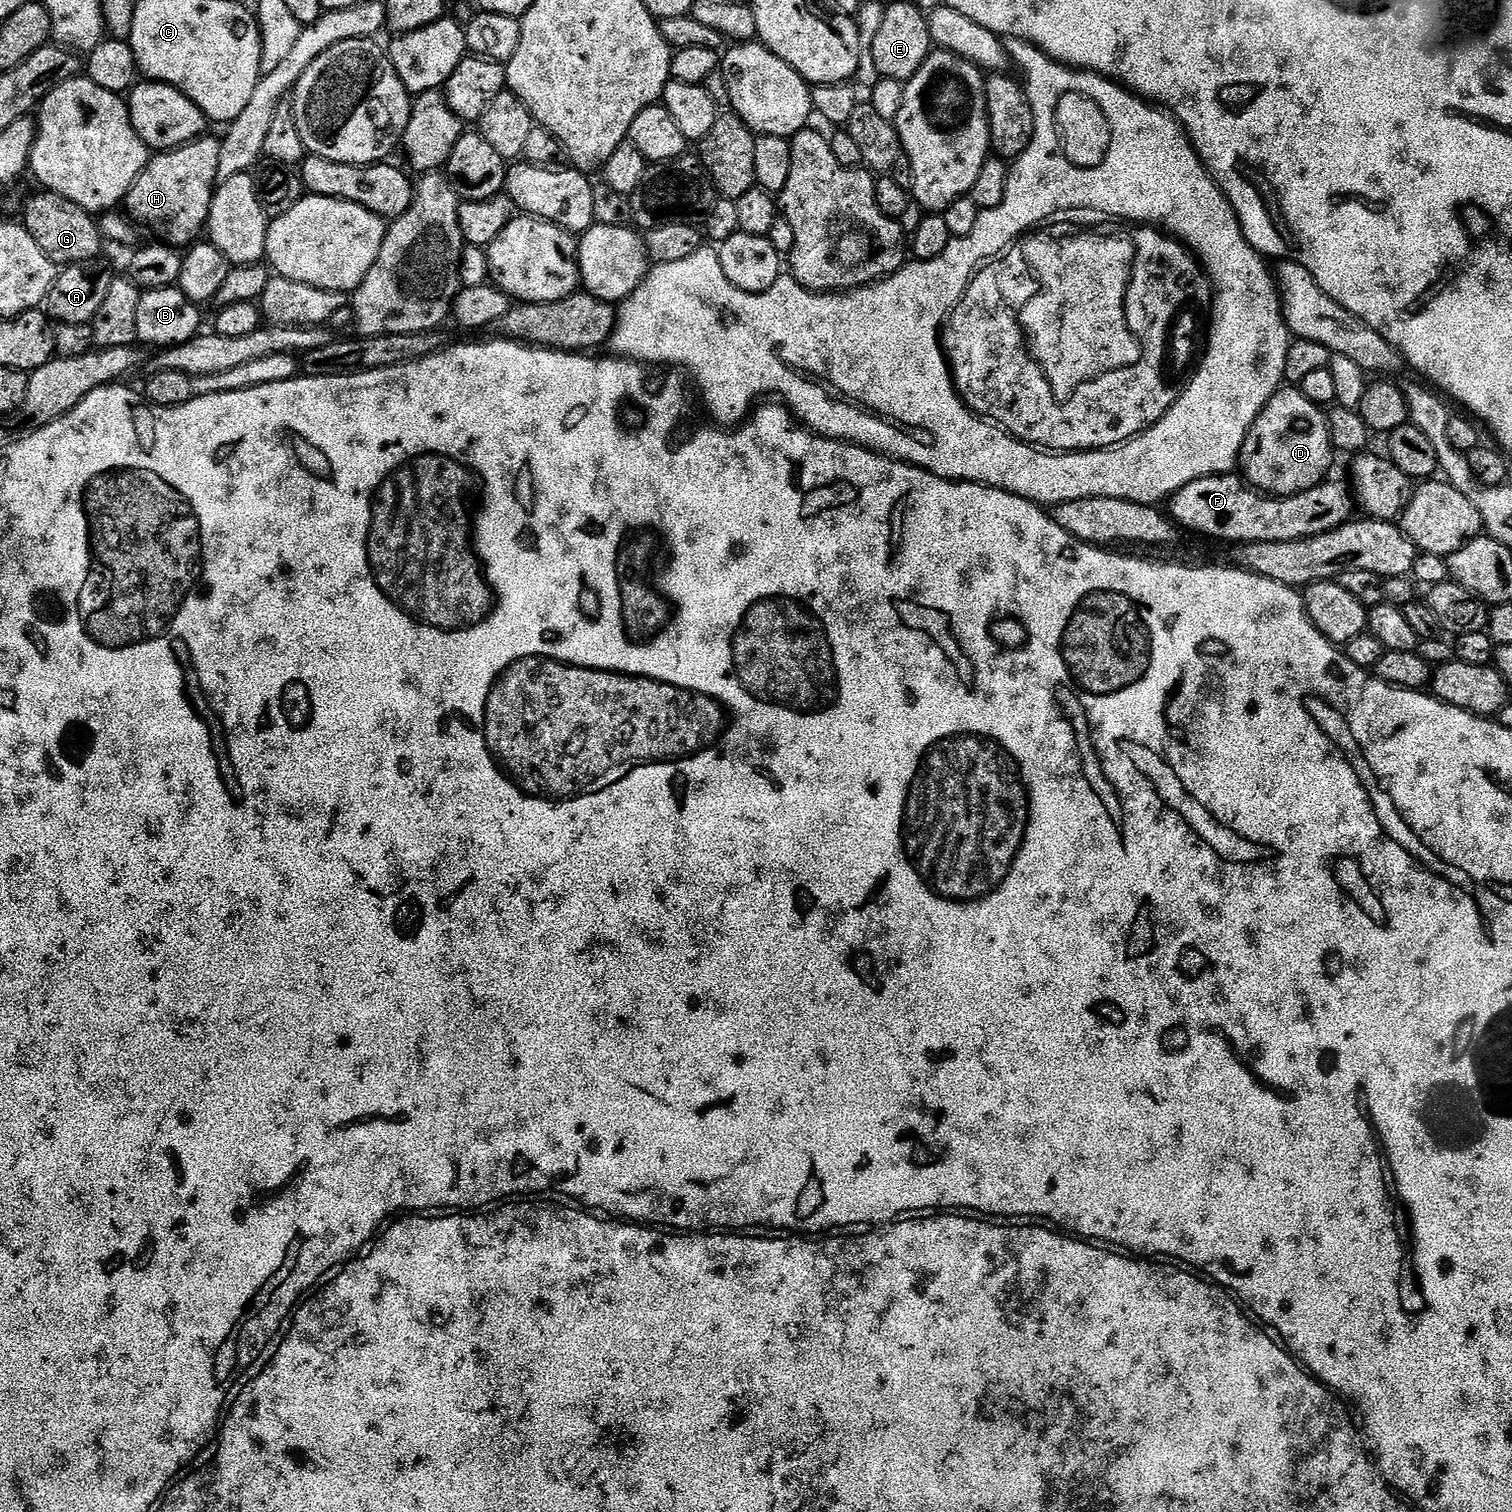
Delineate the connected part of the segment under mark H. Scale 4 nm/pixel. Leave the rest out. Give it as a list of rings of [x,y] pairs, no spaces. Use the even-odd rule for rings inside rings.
[[[205,134],[170,152],[153,155],[138,174],[126,197],[126,212],[137,225],[149,228],[153,237],[173,246],[191,245],[201,239],[208,223],[212,194],[218,181],[220,140]]]

